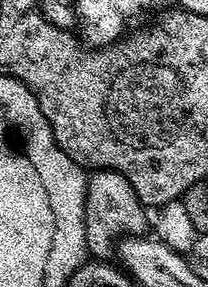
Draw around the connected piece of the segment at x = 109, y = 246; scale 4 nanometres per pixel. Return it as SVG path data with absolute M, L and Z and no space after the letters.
M94 169L85 187L85 248L94 259L105 260L114 253L122 238L144 235L149 226L146 207L142 206L135 188L127 184L123 175L113 170Z

